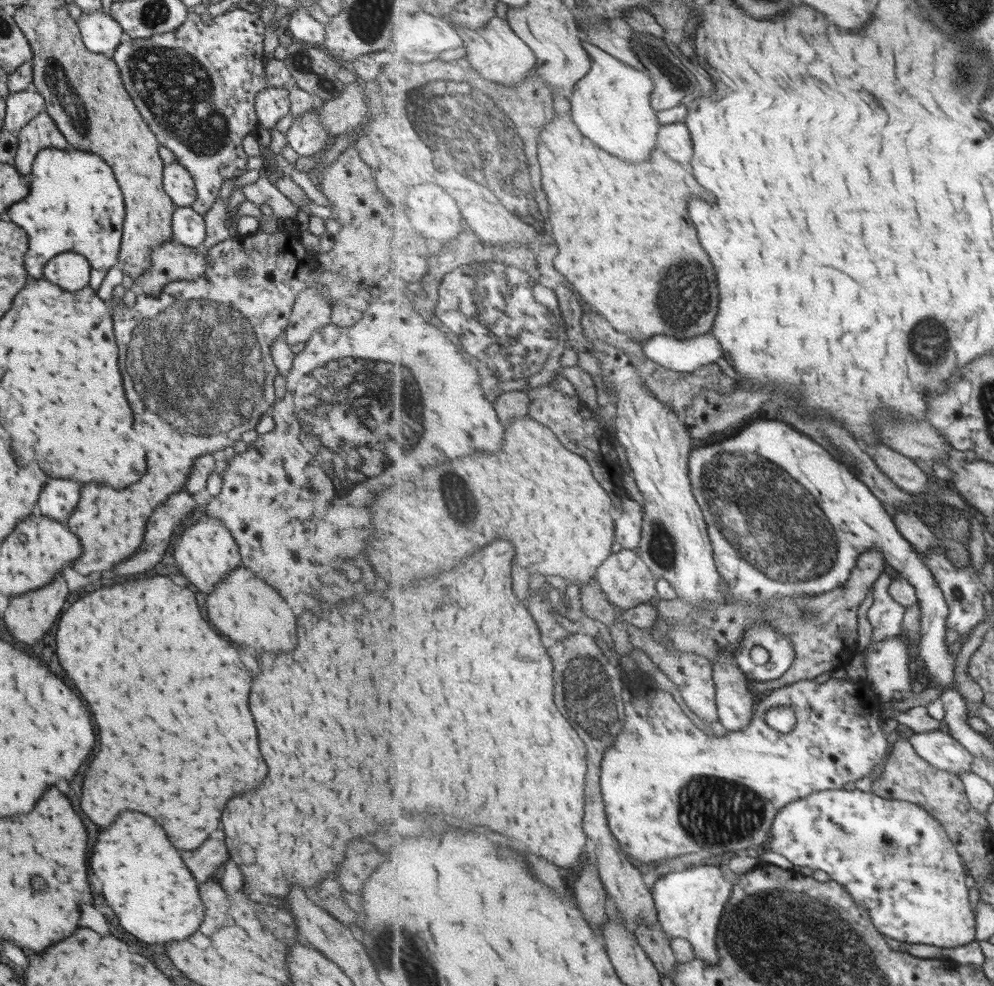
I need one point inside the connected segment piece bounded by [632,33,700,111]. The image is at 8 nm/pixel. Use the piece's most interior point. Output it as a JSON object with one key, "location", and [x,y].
{"location":[673,81]}

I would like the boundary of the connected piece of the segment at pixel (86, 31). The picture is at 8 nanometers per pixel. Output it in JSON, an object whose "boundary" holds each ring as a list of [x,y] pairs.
{"boundary":[[[101,9],[82,12],[76,25],[84,47],[91,52],[112,58],[113,51],[125,39],[122,28],[110,14]]]}

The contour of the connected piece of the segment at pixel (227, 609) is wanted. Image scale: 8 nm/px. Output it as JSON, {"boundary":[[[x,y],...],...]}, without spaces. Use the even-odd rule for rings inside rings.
{"boundary":[[[243,565],[230,570],[226,574],[225,580],[221,578],[219,582],[215,583],[211,594],[207,594],[207,598],[205,598],[205,612],[207,612],[207,618],[211,620],[211,624],[221,634],[229,636],[231,640],[235,640],[239,644],[251,646],[257,654],[261,654],[261,652],[279,654],[279,652],[287,652],[287,650],[295,648],[295,642],[297,642],[297,638],[295,638],[295,616],[293,616],[291,608],[283,604],[283,600],[281,600],[280,594],[277,594],[277,590],[273,590],[273,587],[259,580],[259,577],[256,577],[251,570]]]}

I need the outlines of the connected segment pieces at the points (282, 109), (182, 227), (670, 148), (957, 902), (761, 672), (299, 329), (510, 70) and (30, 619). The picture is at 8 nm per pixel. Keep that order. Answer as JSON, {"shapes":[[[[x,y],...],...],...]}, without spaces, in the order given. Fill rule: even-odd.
{"shapes":[[[[267,87],[254,97],[257,126],[271,130],[277,120],[289,113],[287,89]]],[[[175,207],[170,220],[172,240],[189,248],[201,248],[205,238],[204,220],[190,207]]],[[[685,122],[662,125],[658,145],[665,151],[665,154],[671,156],[686,168],[693,168],[691,162],[693,156],[695,156],[694,143]]],[[[844,789],[821,791],[787,805],[775,817],[772,824],[772,841],[770,842],[770,850],[781,854],[793,865],[806,866],[813,870],[823,870],[830,879],[842,884],[848,893],[852,895],[852,899],[869,911],[874,925],[884,935],[901,942],[913,943],[915,946],[928,944],[939,946],[939,948],[957,948],[978,940],[976,914],[973,913],[973,908],[971,908],[969,886],[965,882],[967,874],[965,874],[965,866],[963,866],[963,860],[961,860],[962,856],[959,856],[957,849],[956,844],[953,844],[952,839],[949,838],[945,826],[928,810],[925,810],[925,807],[907,800],[881,798],[881,796],[877,796],[871,791],[865,792],[858,789],[852,791]]],[[[752,624],[746,630],[740,642],[740,648],[735,655],[739,666],[750,680],[765,682],[765,680],[778,679],[791,669],[796,652],[792,638],[781,631],[776,631],[776,628],[772,624]],[[755,646],[762,646],[769,652],[769,659],[766,663],[762,665],[755,664],[751,660],[751,648],[755,648]]],[[[309,287],[300,290],[293,301],[285,327],[285,342],[291,346],[305,342],[319,327],[328,325],[330,307],[317,289]]],[[[493,17],[479,29],[466,29],[457,26],[458,33],[467,48],[467,57],[483,78],[501,86],[521,86],[529,78],[529,71],[538,63],[537,55],[513,30],[508,19]]],[[[57,575],[53,582],[41,585],[39,588],[33,589],[23,594],[12,596],[3,612],[3,620],[5,620],[5,628],[11,632],[11,636],[15,634],[15,640],[29,646],[35,644],[47,628],[51,628],[51,624],[55,622],[63,602],[67,596],[67,588],[62,575]]]]}

